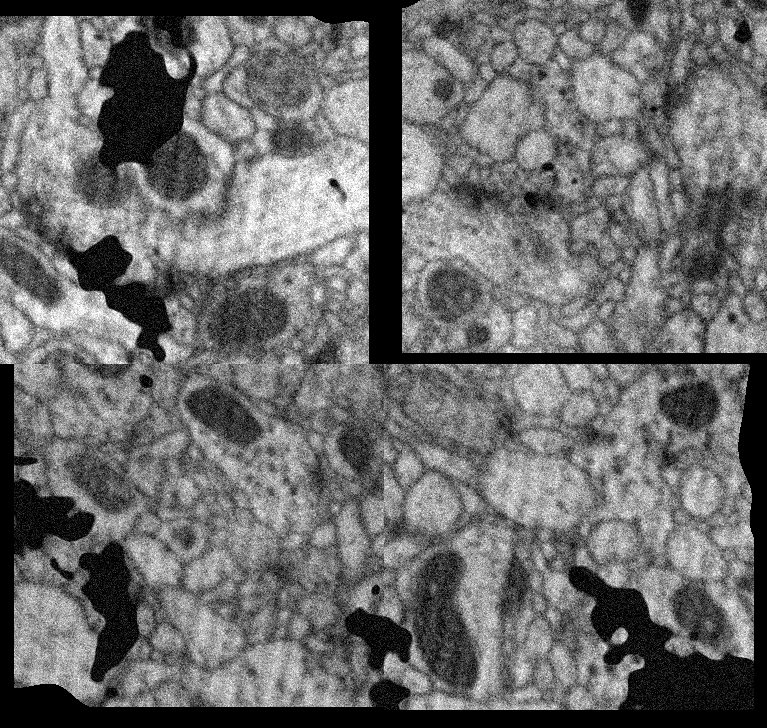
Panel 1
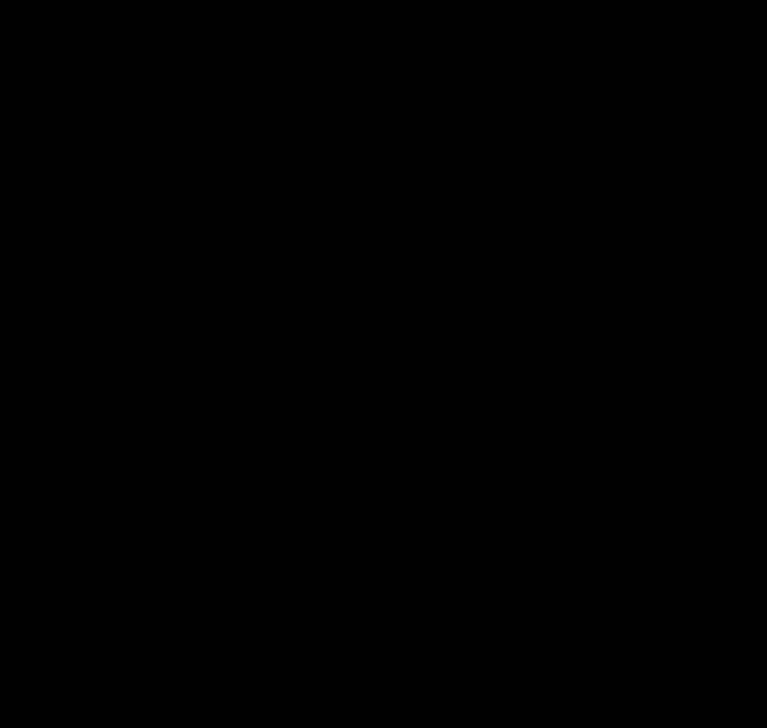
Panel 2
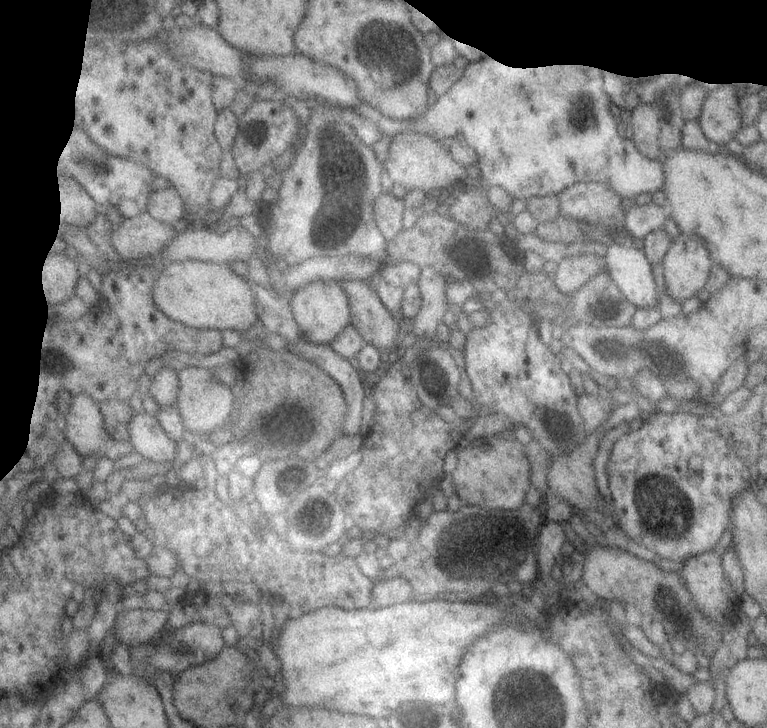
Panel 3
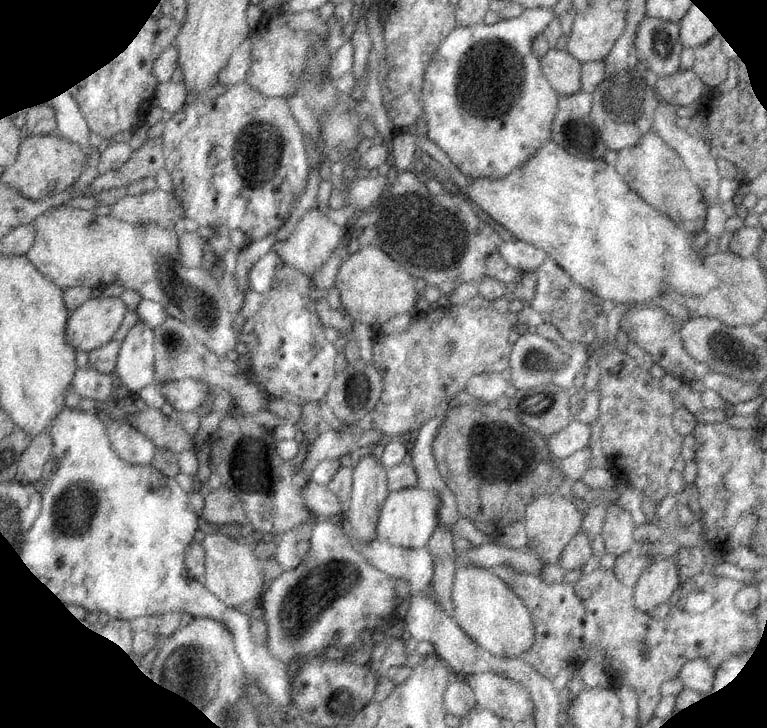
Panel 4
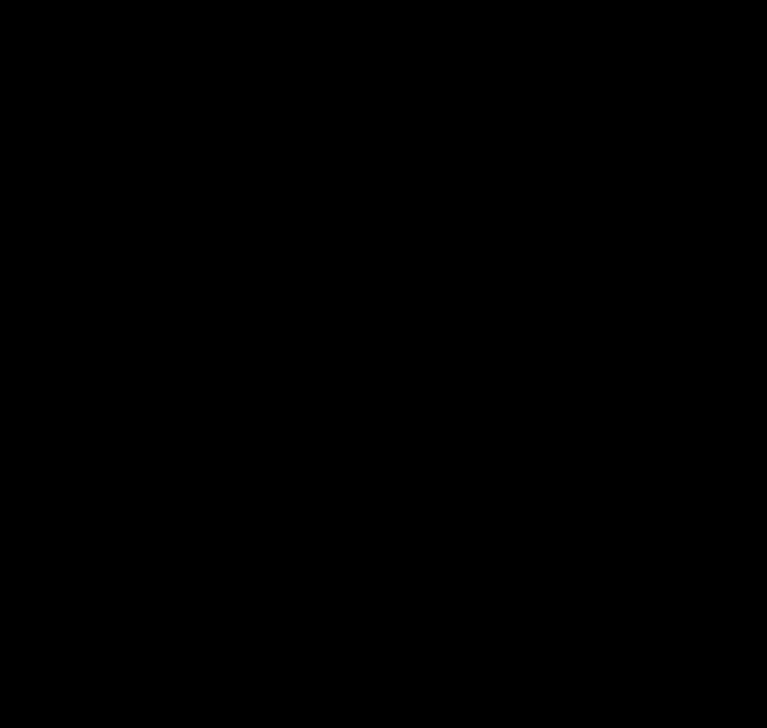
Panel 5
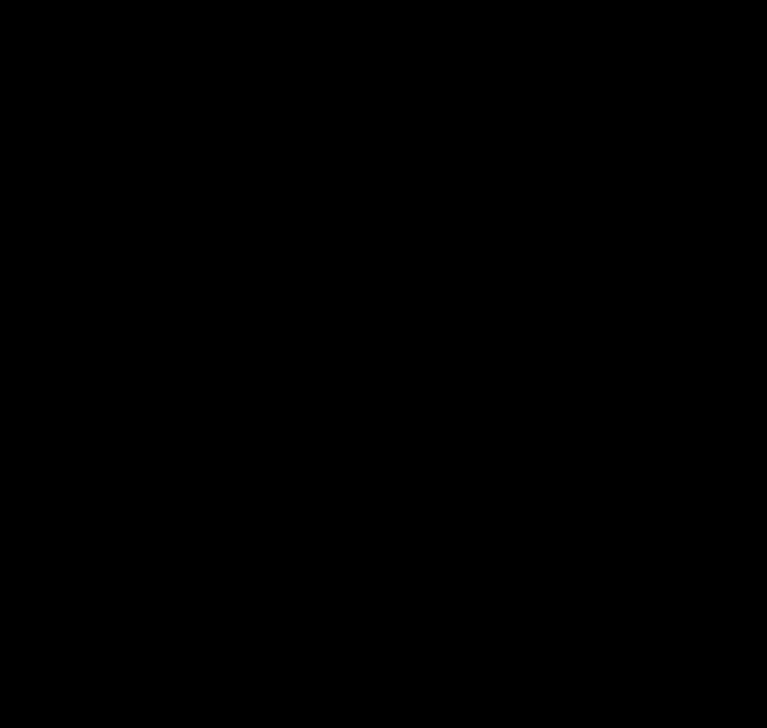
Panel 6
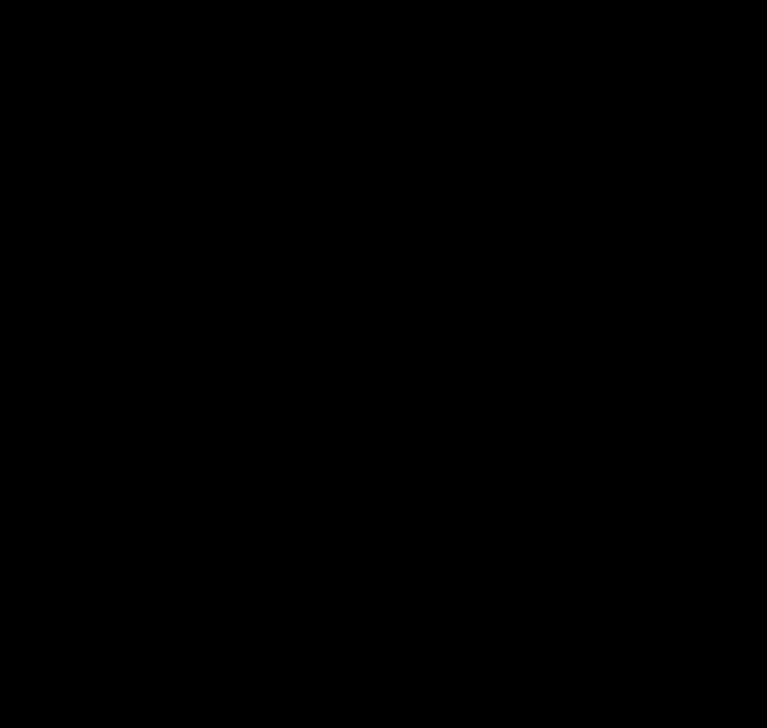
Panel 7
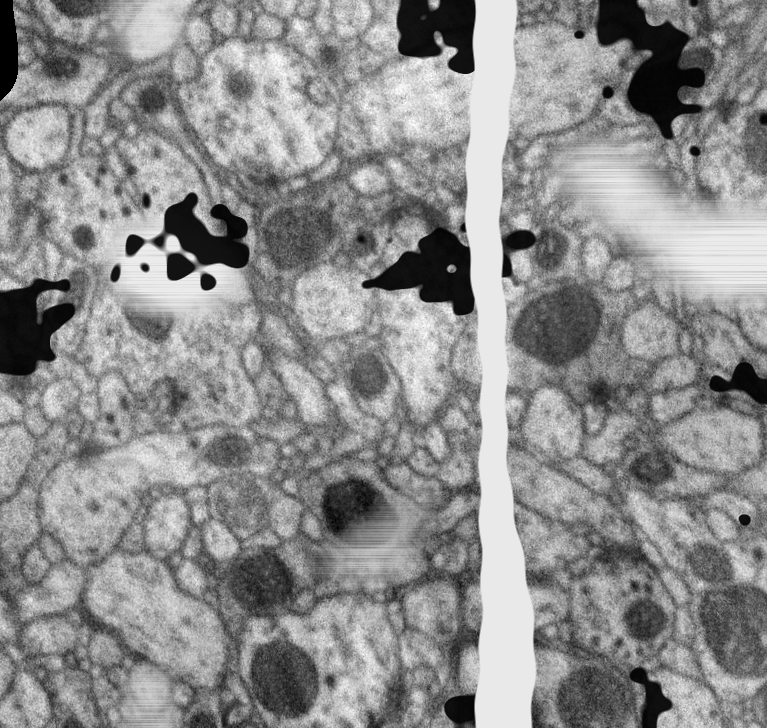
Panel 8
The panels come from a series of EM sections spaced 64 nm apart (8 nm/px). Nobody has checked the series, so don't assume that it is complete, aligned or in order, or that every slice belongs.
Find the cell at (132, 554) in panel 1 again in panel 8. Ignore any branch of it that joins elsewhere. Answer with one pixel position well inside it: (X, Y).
(219, 542)

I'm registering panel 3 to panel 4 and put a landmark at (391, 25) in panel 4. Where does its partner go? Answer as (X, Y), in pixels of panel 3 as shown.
(641, 690)

